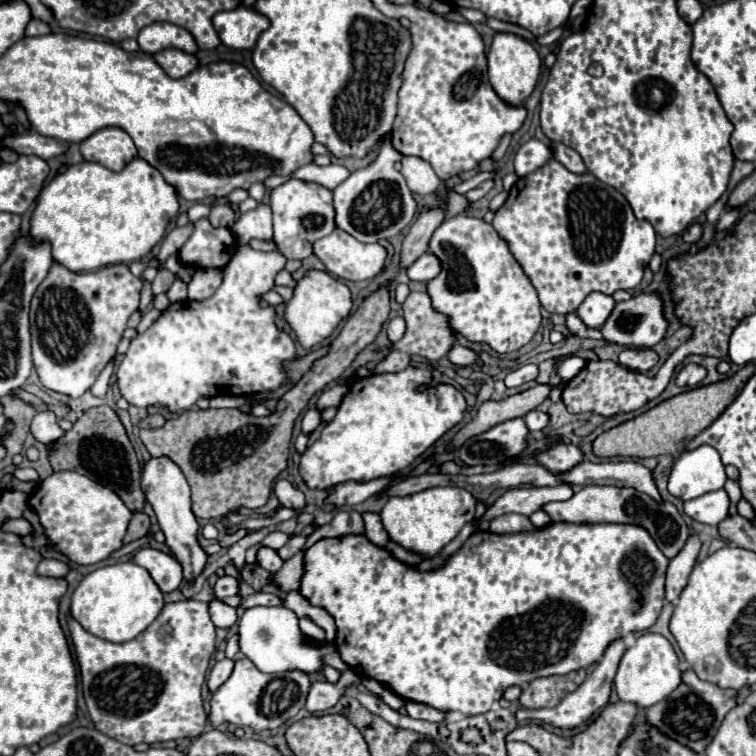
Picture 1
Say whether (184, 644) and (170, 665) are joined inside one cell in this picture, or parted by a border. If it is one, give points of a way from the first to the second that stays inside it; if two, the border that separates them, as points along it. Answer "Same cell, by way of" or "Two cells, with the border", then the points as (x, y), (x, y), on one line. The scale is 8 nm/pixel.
Same cell, by way of (168, 664)

